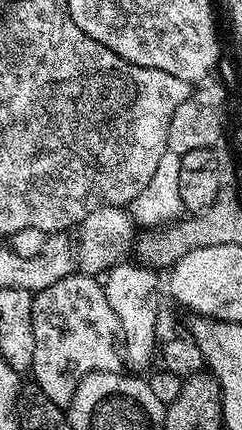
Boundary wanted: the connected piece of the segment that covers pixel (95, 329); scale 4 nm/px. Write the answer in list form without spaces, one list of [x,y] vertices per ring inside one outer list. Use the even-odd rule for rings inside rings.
[[[80,271],[72,272],[69,277],[61,278],[48,289],[36,292],[33,303],[34,351],[31,366],[32,380],[55,404],[68,406],[84,376],[91,372],[120,372],[125,360],[119,344],[119,322],[117,315],[105,297],[103,283],[92,275]]]

